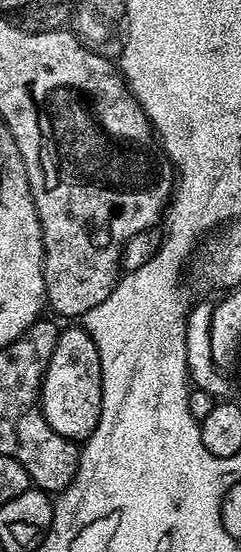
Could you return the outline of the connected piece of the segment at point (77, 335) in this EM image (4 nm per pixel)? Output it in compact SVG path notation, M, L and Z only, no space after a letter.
M82 327L61 328L39 385L38 404L48 426L63 437L88 438L102 411L102 363L94 339Z

